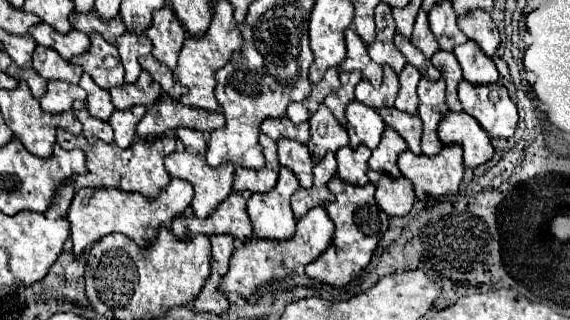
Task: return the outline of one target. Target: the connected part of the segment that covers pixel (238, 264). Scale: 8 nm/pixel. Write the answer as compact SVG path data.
M318 205L296 221L296 233L288 241L264 241L260 237L252 237L252 241L238 243L230 257L230 269L220 283L220 291L222 293L236 291L240 297L248 299L256 291L256 287L280 277L288 277L300 265L308 265L310 261L314 261L324 249L328 249L328 245L332 243L332 235L334 223L328 217L326 209Z

